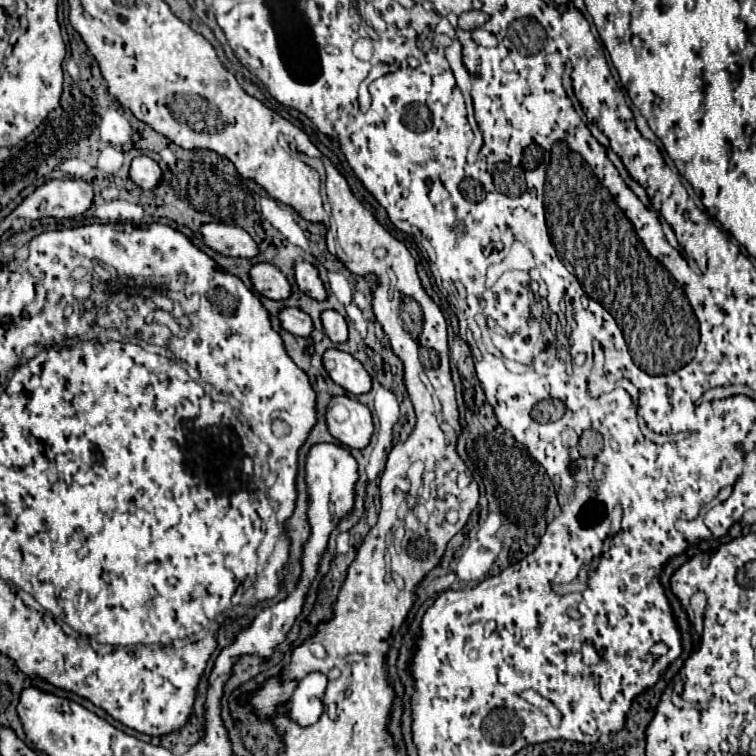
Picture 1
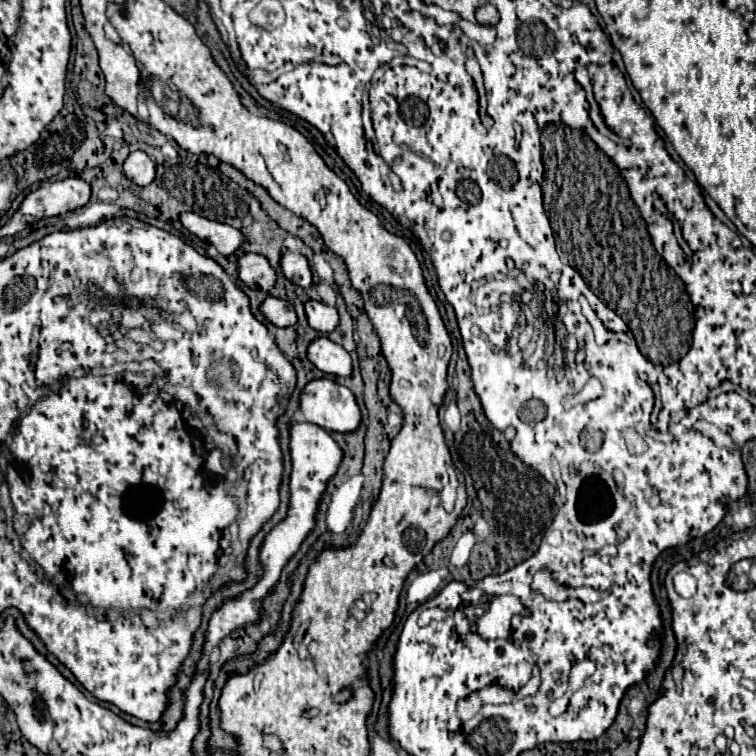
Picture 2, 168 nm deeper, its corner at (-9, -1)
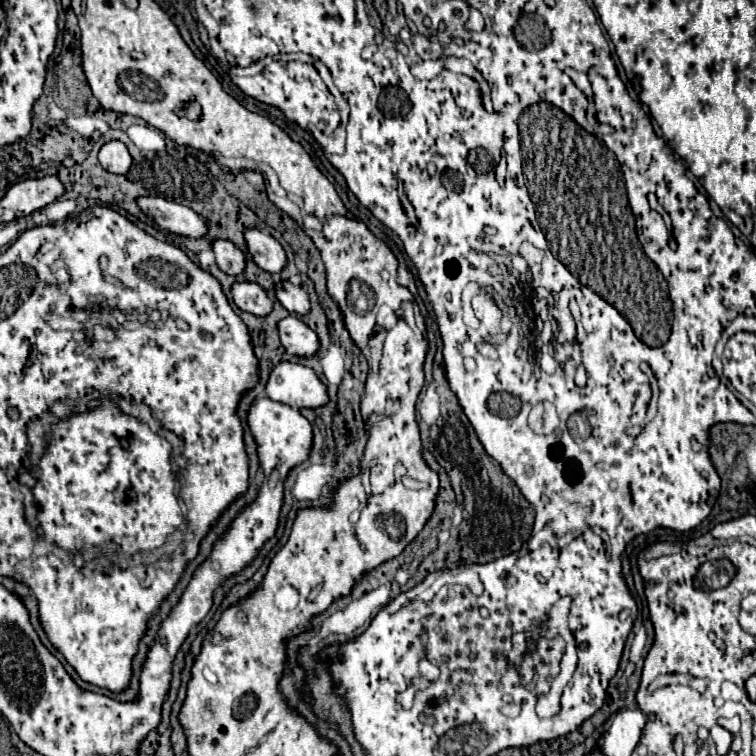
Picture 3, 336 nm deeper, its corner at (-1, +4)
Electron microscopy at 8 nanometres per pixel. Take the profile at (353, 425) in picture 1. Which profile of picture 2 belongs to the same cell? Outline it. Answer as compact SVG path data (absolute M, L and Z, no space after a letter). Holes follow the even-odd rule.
M312 379L302 389L300 413L306 421L328 431L354 431L360 425L360 409L350 389L332 379Z

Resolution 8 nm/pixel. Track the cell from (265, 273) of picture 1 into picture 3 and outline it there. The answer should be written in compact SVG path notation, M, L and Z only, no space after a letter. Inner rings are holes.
M216 240L212 244L212 250L216 256L216 264L222 272L226 272L230 276L244 274L246 254L236 244L232 244L230 240Z

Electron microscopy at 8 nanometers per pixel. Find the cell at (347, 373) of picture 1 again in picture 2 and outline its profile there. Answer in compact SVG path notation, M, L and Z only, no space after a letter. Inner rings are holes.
M326 337L314 339L306 349L306 357L322 373L348 377L352 371L352 361L350 361L350 355L344 351L344 347L340 347L338 343Z

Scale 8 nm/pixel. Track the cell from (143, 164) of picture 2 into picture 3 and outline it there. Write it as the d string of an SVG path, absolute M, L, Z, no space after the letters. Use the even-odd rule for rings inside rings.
M118 140L106 142L98 154L98 160L112 174L126 174L132 166L132 156L130 156L126 144L118 142Z

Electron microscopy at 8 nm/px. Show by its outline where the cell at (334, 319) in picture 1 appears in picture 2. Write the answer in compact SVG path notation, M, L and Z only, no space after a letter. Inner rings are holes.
M314 299L306 301L304 311L306 311L306 317L308 317L308 325L314 331L330 333L338 325L338 311L334 307L324 305L322 301L314 301Z

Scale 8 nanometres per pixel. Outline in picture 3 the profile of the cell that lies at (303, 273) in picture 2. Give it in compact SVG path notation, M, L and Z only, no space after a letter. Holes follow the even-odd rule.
M250 228L244 232L246 236L246 244L248 244L248 252L252 254L254 262L266 270L266 272L282 272L286 266L286 252L282 248L282 244L278 240L274 240L272 236L262 234L256 228Z

